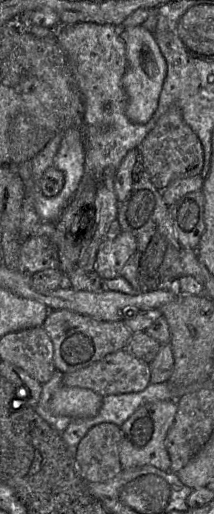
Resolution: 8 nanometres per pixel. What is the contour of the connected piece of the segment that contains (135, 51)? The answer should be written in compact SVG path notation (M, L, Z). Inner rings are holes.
M142 25L120 27L120 36L126 43L127 66L122 85L128 96L126 115L134 123L145 124L155 113L166 77L167 64L154 34Z

